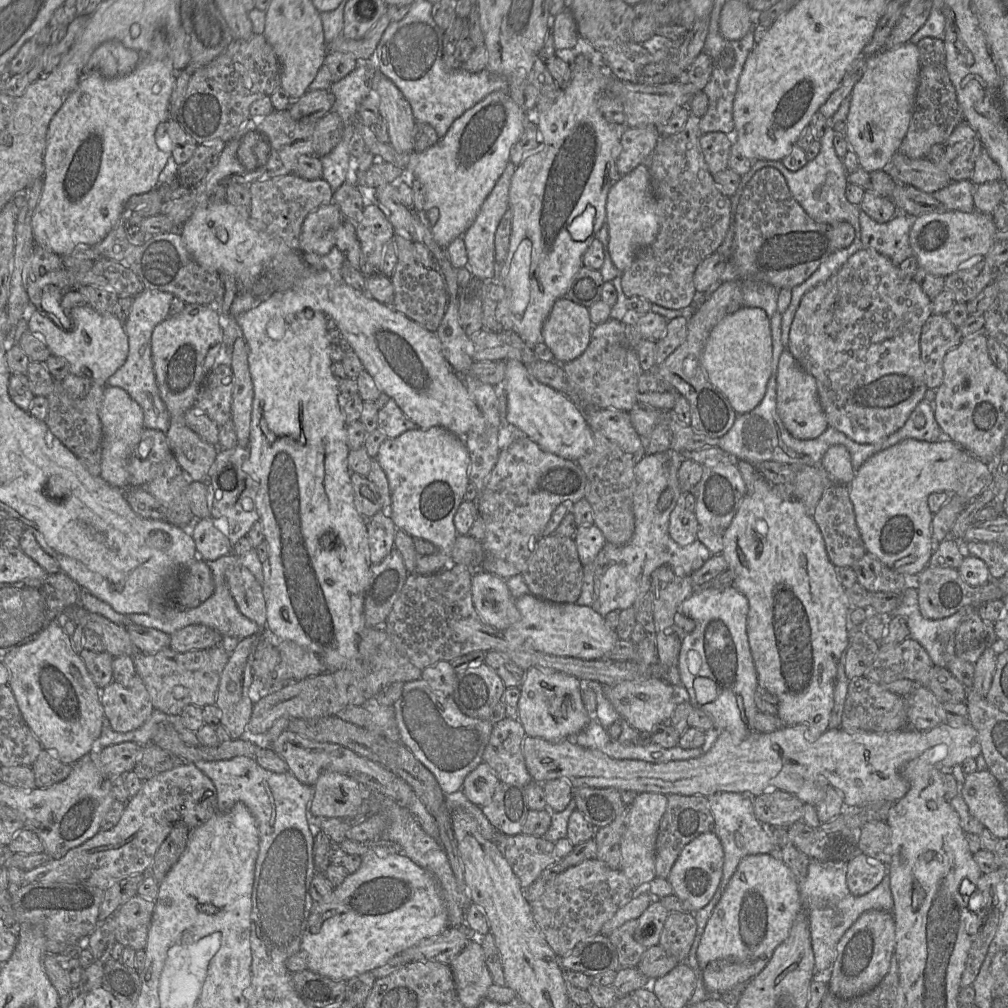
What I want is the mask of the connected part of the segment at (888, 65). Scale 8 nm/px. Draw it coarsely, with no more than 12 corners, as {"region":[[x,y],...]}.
{"region":[[919,49],[866,56],[846,118],[848,150],[883,170],[914,112]]}

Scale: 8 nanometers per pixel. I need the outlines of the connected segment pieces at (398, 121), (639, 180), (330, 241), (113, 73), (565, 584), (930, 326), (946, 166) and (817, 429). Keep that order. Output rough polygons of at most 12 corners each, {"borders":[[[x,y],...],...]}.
{"borders":[[[377,70],[371,88],[389,144],[413,153],[417,122],[395,84]],[[646,161],[609,189],[605,225],[622,273],[659,216]],[[333,202],[310,212],[299,251],[327,255],[341,215]],[[116,40],[103,42],[83,68],[105,78],[131,73],[141,54]],[[542,536],[521,573],[530,593],[576,603],[573,537]],[[941,314],[922,327],[920,355],[925,383],[943,382],[944,357],[962,340]],[[963,121],[927,159],[952,182],[970,180],[982,149]],[[786,348],[776,376],[778,414],[796,439],[829,426],[815,378]]]}

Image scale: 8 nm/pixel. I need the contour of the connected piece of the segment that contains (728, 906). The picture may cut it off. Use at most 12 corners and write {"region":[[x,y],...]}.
{"region":[[744,857],[696,952],[709,994],[747,984],[787,939],[799,884]]}

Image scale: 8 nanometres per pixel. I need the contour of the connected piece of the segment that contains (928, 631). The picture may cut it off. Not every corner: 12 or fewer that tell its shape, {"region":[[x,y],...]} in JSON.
{"region":[[915,586],[885,619],[903,616],[909,637],[934,666],[947,668],[955,655],[961,622],[975,609],[931,620],[920,613]]}

